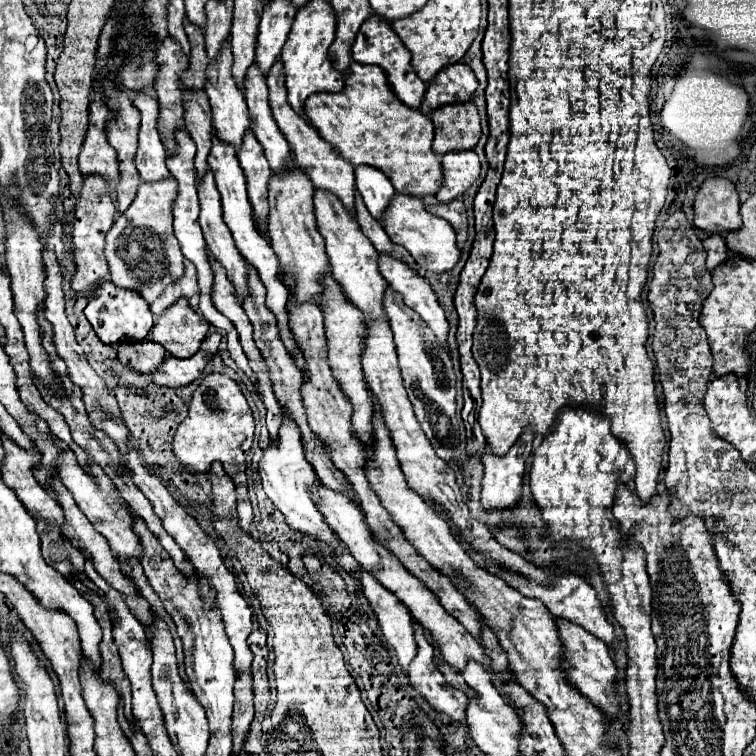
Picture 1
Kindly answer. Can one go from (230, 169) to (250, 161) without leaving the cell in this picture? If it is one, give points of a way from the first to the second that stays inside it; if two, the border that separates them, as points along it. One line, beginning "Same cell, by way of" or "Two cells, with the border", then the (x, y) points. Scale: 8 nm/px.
Two cells, with the border (237, 149), (240, 166), (246, 175), (248, 198), (253, 208), (253, 219), (256, 220), (258, 228), (262, 231)

